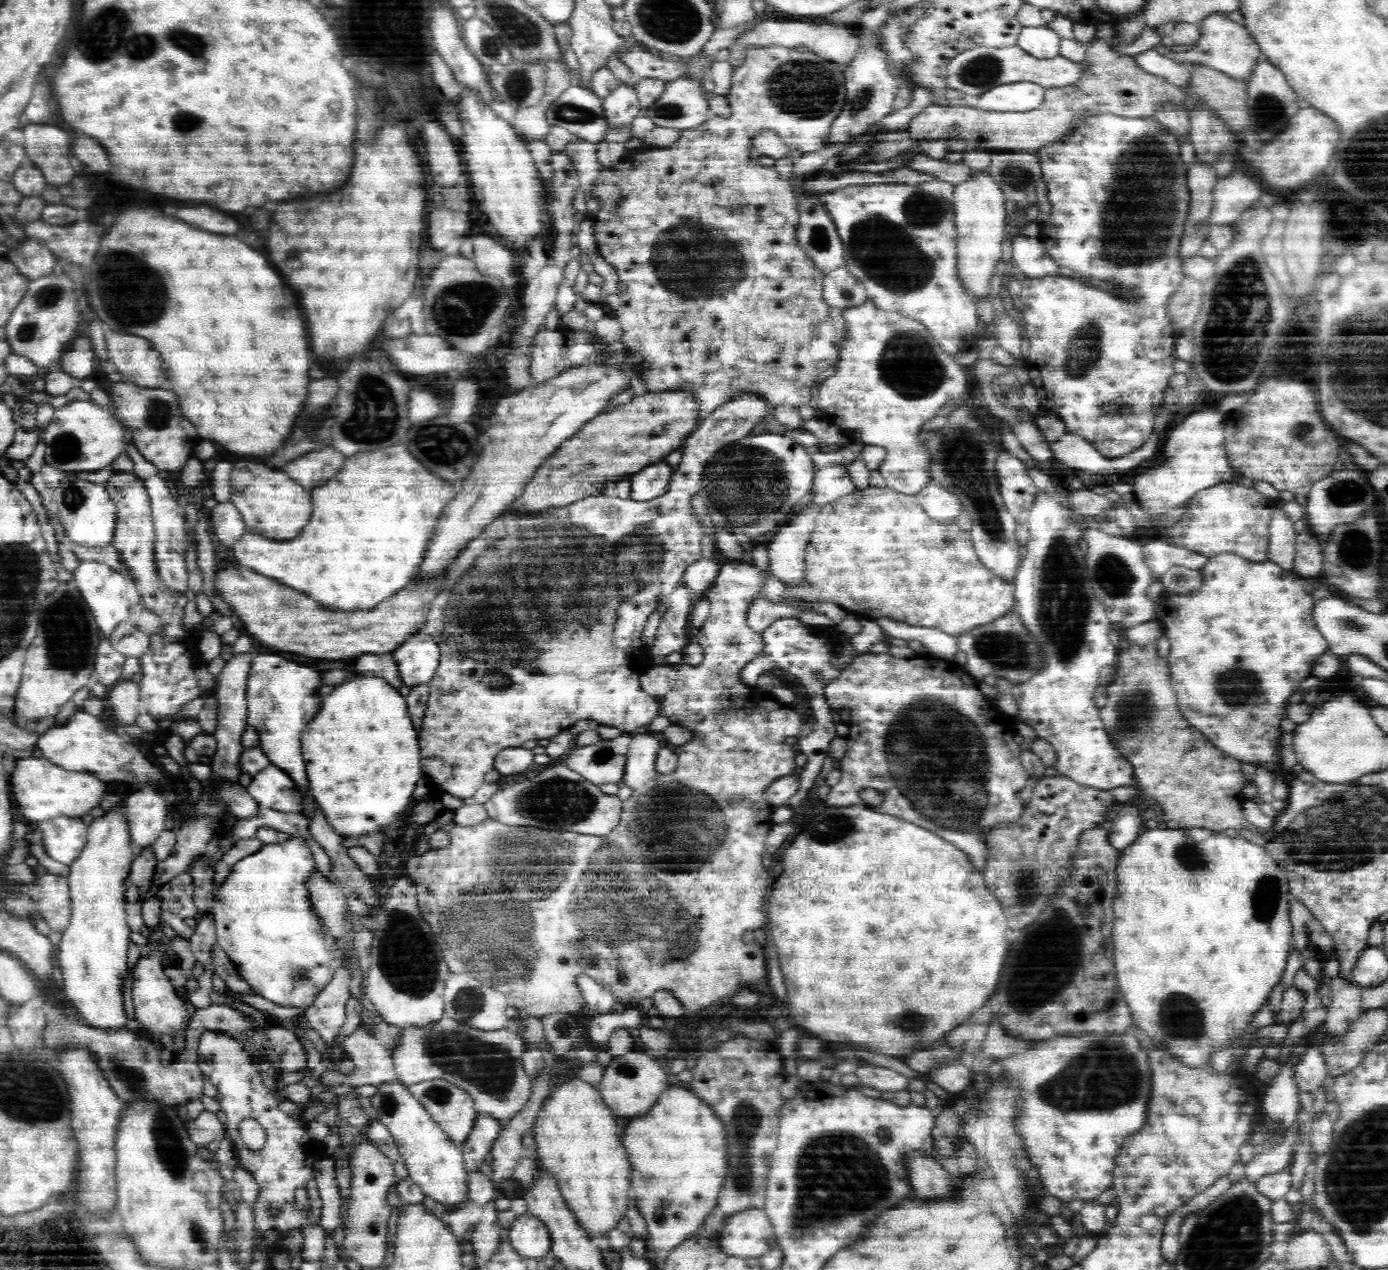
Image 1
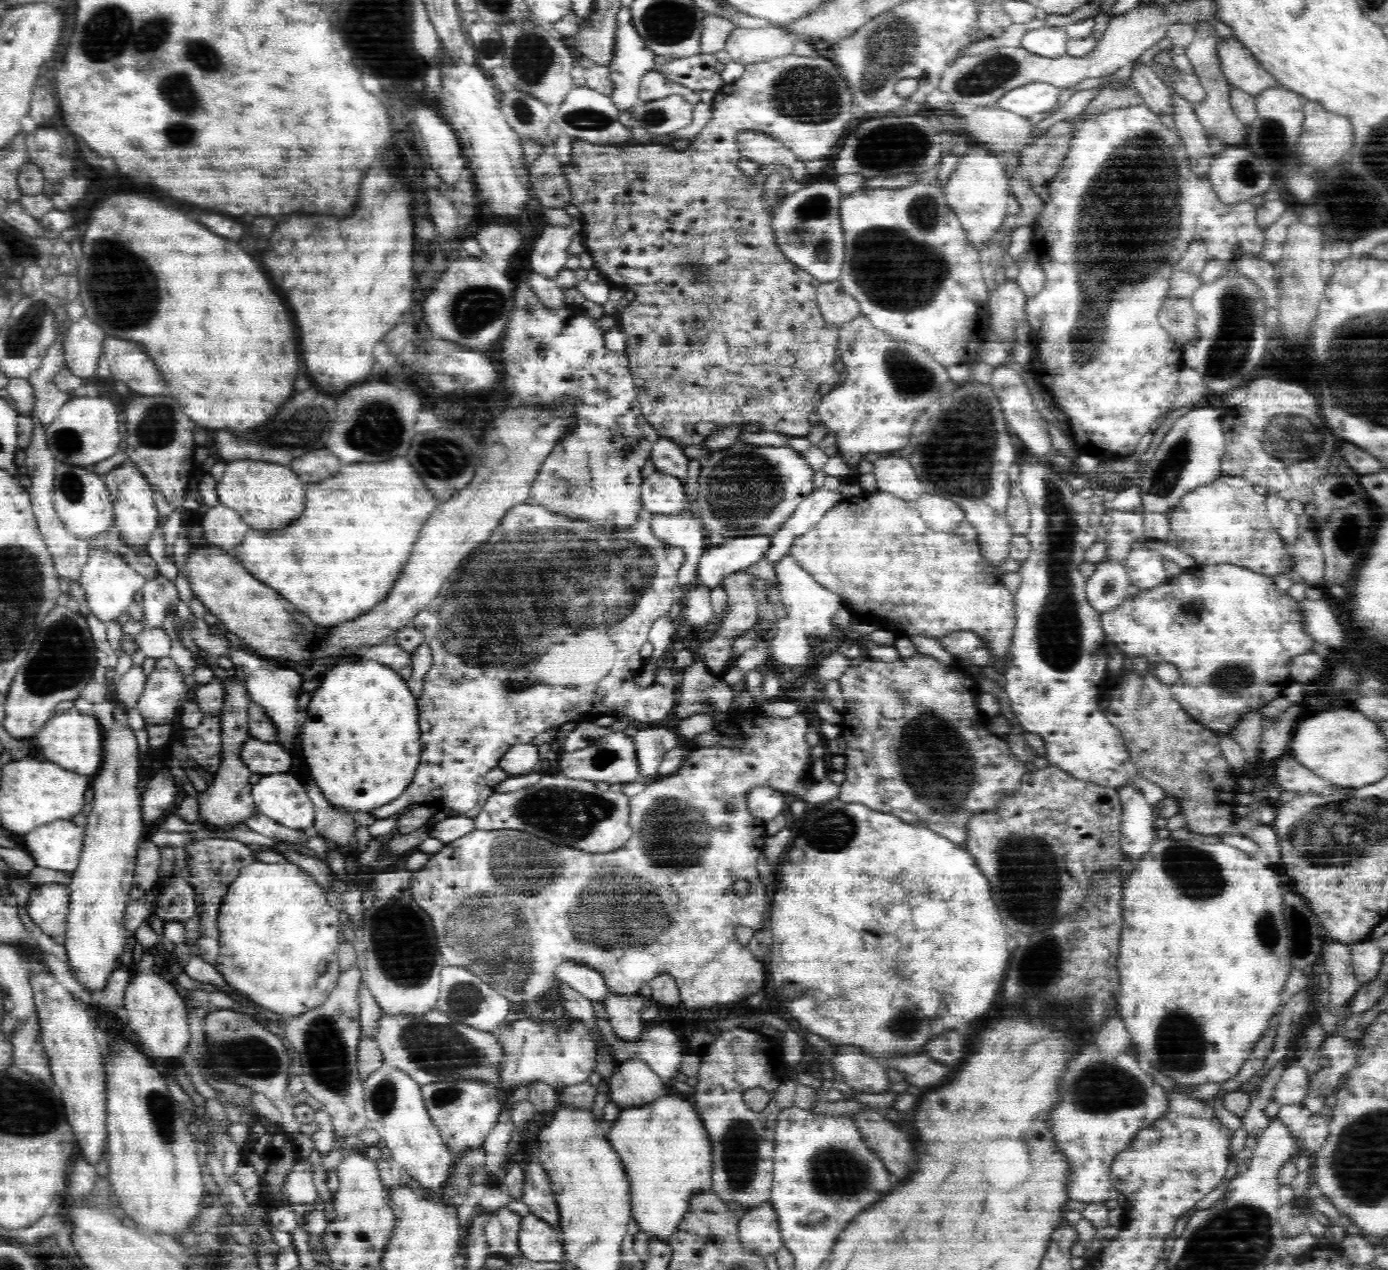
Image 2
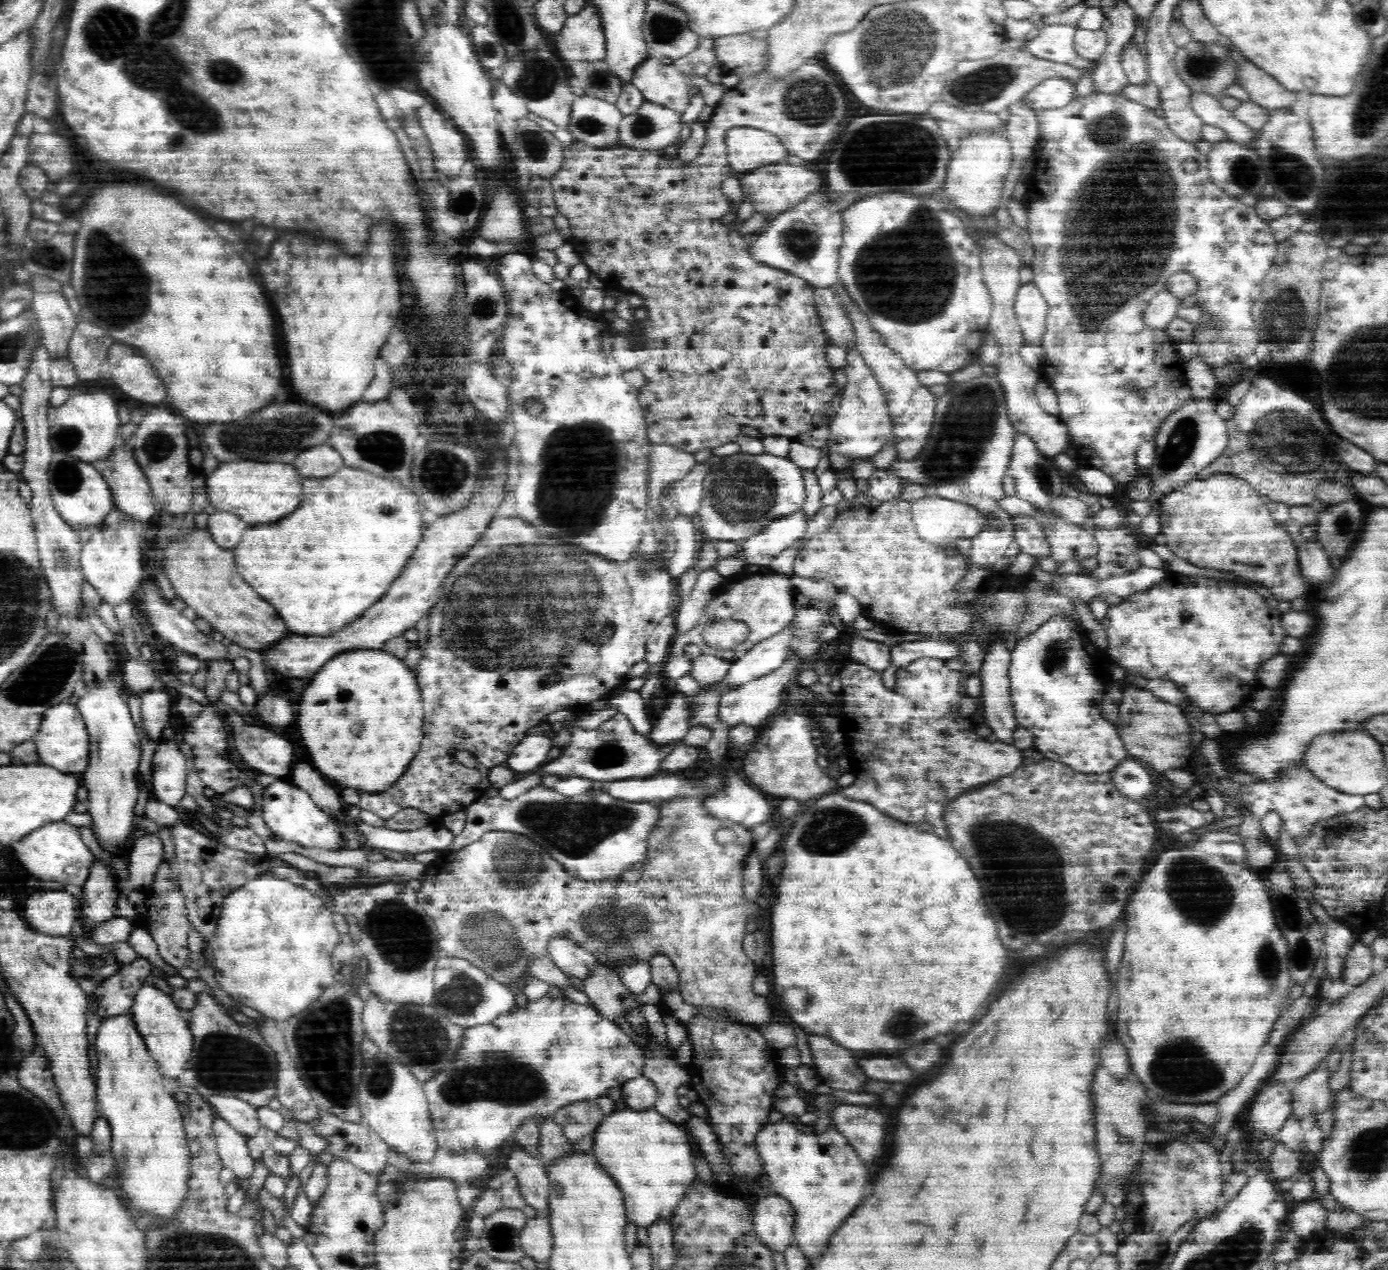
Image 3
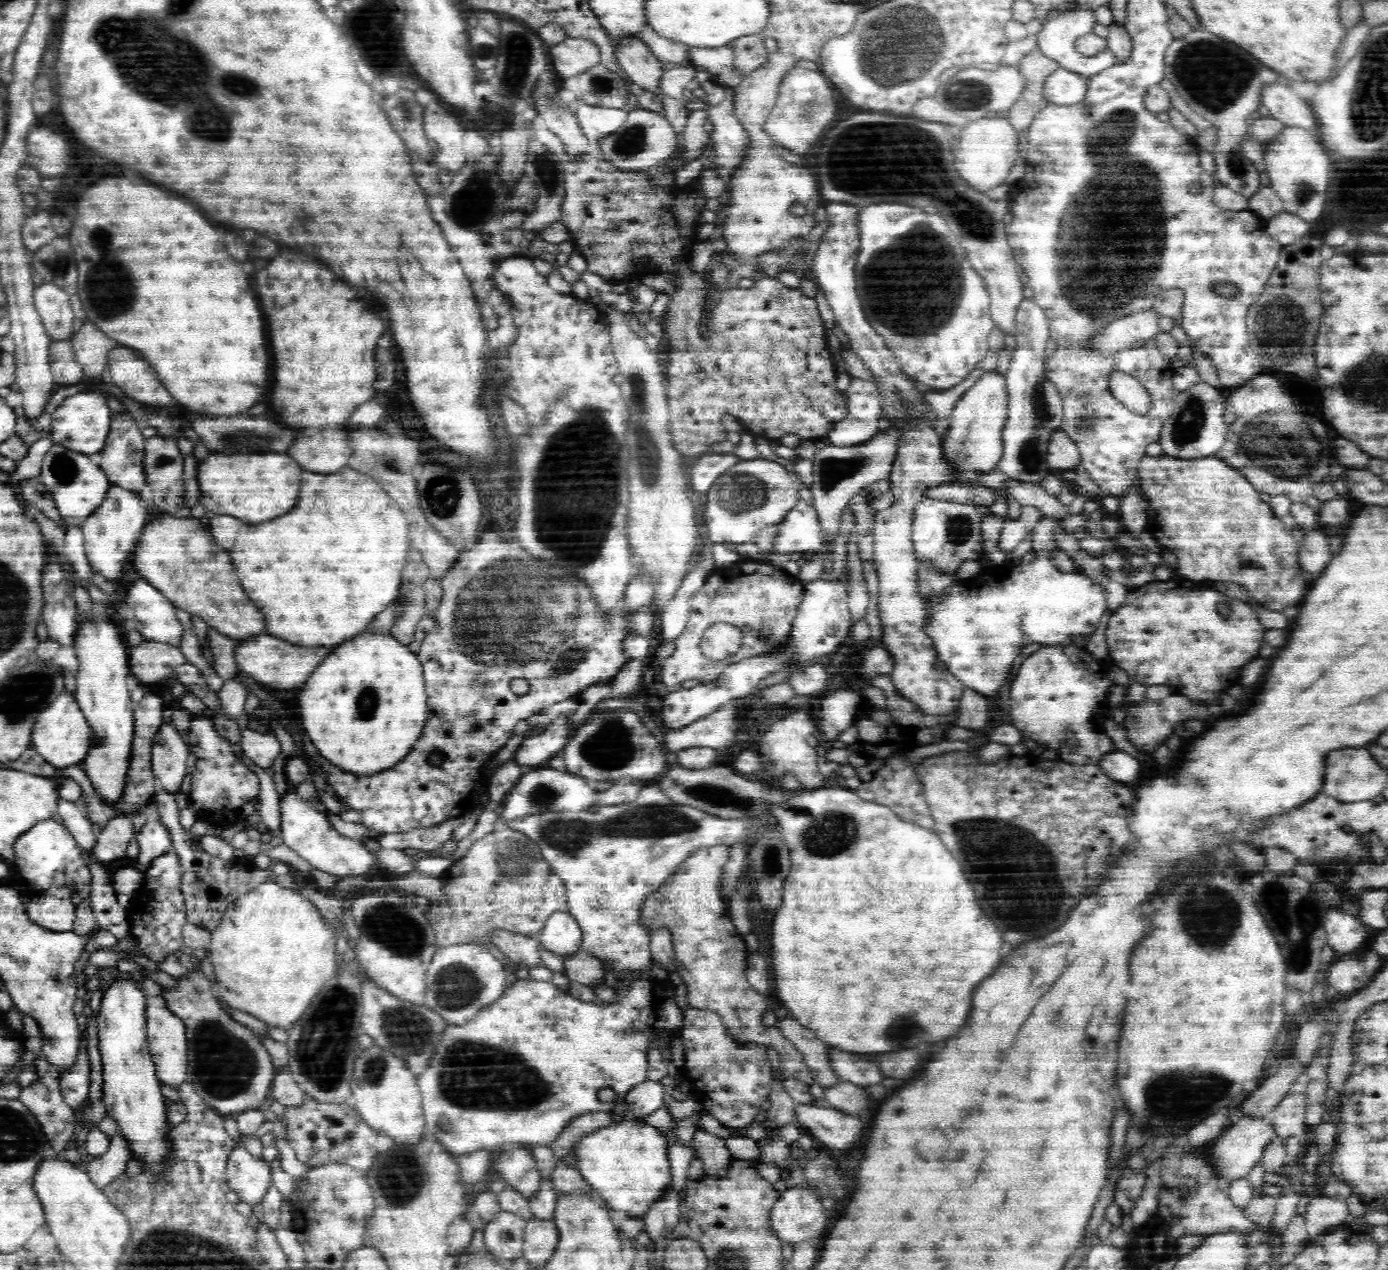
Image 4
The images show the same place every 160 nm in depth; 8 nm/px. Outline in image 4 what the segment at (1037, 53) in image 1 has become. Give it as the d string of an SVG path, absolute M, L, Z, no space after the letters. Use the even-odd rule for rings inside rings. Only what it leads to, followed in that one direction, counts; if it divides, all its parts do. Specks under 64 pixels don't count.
M1077 7L1072 11L1058 14L1048 21L1043 21L1044 28L1037 34L1038 50L1047 58L1054 60L1060 64L1061 68L1074 71L1078 75L1082 75L1089 79L1091 76L1102 72L1116 65L1116 55L1112 51L1105 50L1092 57L1085 57L1076 51L1075 40L1082 35L1093 33L1093 28L1096 26L1095 11L1090 8Z

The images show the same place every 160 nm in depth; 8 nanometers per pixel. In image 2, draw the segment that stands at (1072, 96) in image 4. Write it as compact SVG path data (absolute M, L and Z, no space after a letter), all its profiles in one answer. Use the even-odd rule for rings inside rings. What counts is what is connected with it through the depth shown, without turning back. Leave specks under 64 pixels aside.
M1030 83L1012 88L1000 98L1000 108L1029 117L1054 108L1060 100L1060 90L1048 83Z

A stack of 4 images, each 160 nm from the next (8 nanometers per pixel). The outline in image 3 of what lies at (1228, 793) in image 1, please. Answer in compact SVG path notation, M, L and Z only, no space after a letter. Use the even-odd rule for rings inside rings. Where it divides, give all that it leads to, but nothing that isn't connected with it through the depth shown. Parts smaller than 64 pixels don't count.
M1130 684L1125 687L1116 728L1130 756L1144 760L1154 770L1170 770L1170 766L1186 766L1190 756L1190 724L1186 714L1177 705L1163 701L1152 695L1146 688L1142 690Z

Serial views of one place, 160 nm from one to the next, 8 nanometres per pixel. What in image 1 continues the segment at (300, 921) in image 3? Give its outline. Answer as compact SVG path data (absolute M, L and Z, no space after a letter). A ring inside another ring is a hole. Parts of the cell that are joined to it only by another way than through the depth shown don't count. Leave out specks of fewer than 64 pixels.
M288 835L288 840L281 841L280 844L265 844L258 852L236 862L232 872L225 877L224 882L220 884L220 888L216 892L216 902L213 906L212 916L215 922L218 945L225 950L229 960L236 966L236 971L238 971L240 977L250 985L250 989L258 997L271 1000L283 1008L310 1009L314 1004L314 998L318 997L318 994L332 981L341 966L341 953L340 948L337 948L336 939L332 939L332 935L325 930L324 923L320 922L320 917L313 910L312 901L309 898L306 880L312 876L314 868L314 857L312 857L310 847L301 837Z

